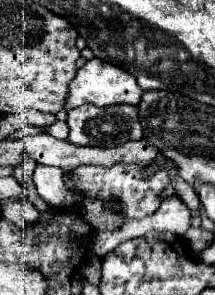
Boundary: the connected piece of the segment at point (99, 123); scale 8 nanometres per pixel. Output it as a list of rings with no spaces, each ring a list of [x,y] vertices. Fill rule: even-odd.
[[[81,105],[69,111],[67,117],[69,125],[69,141],[75,145],[93,145],[93,147],[115,147],[127,141],[137,141],[143,137],[143,127],[137,117],[137,107],[133,105],[109,105],[109,107],[95,107],[95,105]]]

